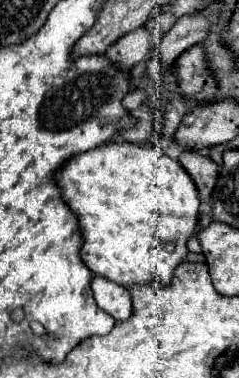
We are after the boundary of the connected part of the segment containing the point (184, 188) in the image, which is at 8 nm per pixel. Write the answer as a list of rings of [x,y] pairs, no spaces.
[[[108,141],[86,153],[70,157],[54,175],[62,199],[78,217],[78,227],[82,235],[80,257],[86,267],[108,281],[114,281],[122,287],[132,283],[152,283],[162,281],[170,283],[172,271],[188,255],[186,241],[196,231],[200,197],[196,193],[194,181],[182,169],[182,165],[154,145],[138,145],[128,141]]]

